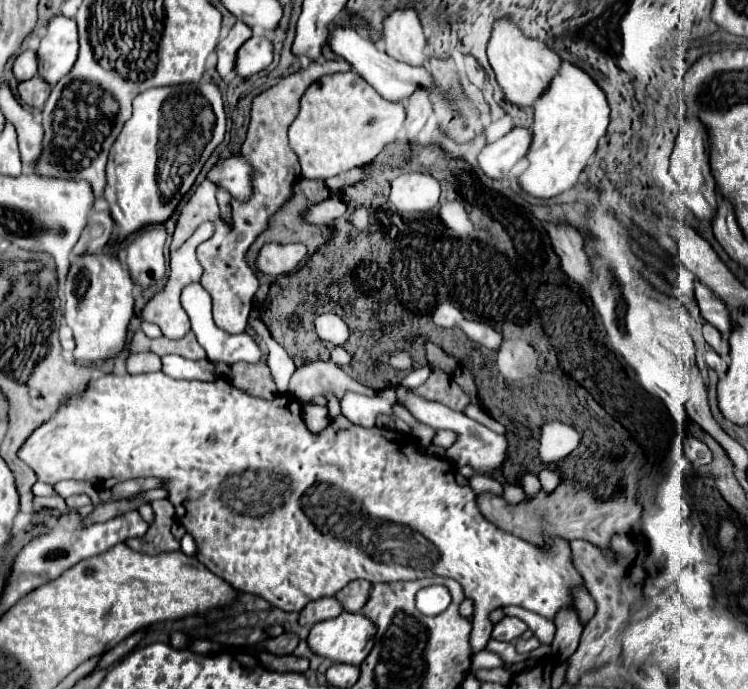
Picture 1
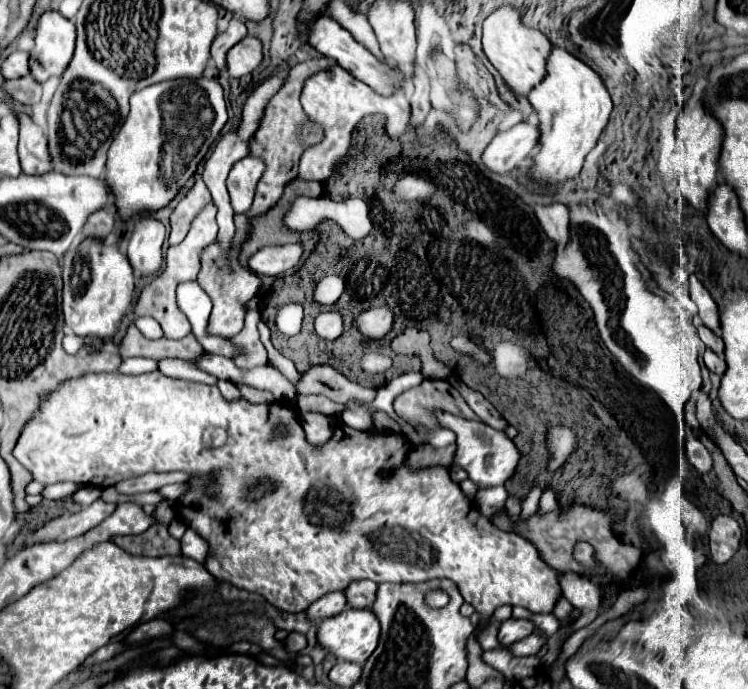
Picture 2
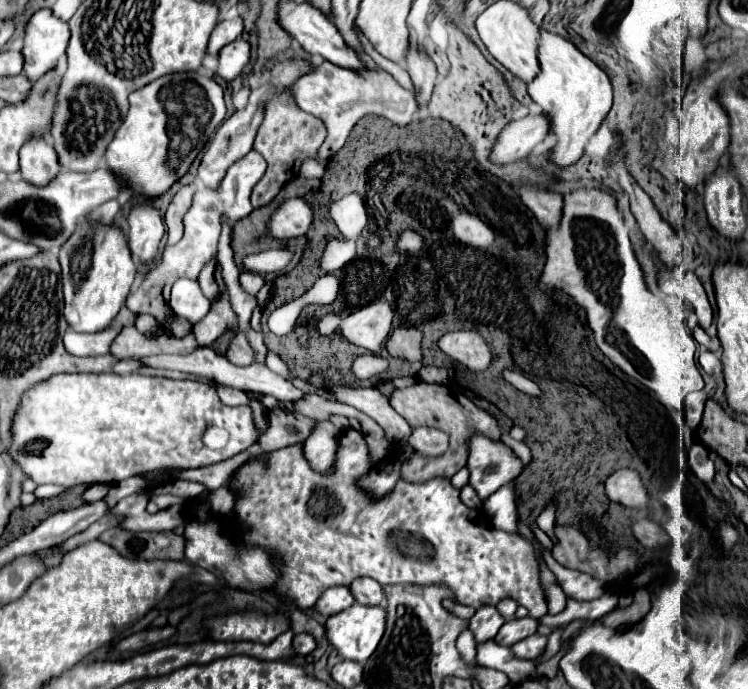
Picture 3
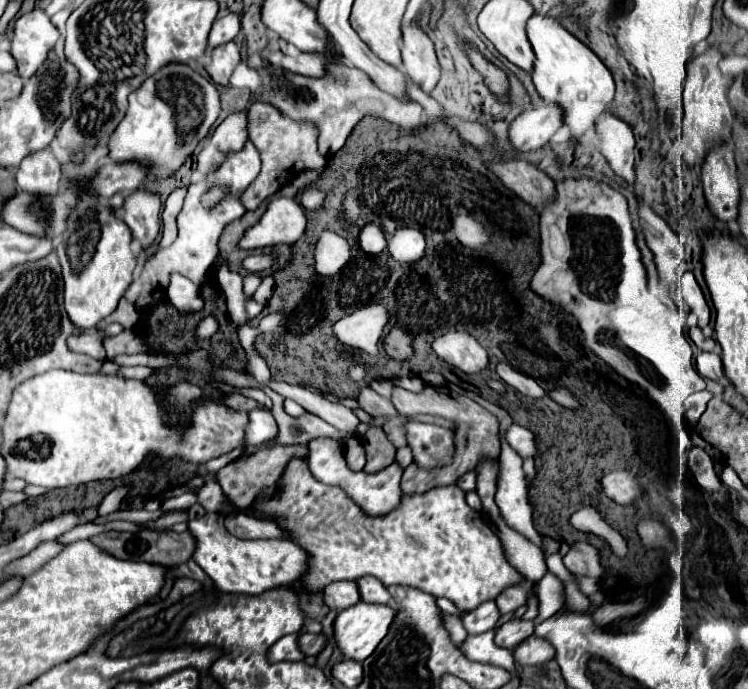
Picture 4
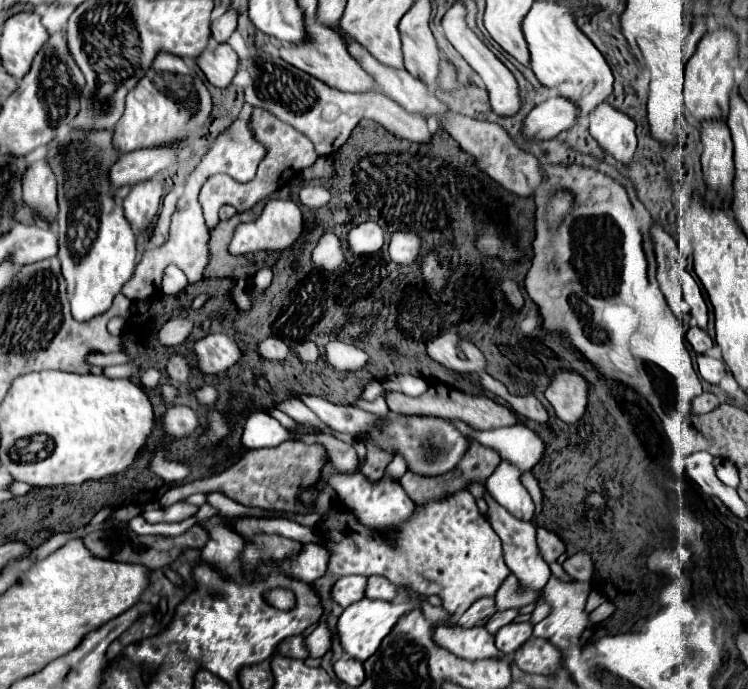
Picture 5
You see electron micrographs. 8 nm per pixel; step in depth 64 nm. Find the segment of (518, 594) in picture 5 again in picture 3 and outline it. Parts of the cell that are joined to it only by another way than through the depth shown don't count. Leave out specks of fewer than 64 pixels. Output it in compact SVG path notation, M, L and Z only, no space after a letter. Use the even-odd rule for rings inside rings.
M508 598L508 600L502 600L496 608L498 608L498 612L502 614L502 618L504 618L504 620L510 620L510 618L514 618L514 612L516 612L518 604L516 604L514 600L510 600L510 598Z

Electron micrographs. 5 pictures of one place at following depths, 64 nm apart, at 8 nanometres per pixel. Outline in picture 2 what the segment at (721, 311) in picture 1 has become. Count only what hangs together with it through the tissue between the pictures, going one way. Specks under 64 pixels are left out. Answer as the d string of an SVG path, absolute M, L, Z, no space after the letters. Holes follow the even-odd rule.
M694 274L690 276L690 298L696 302L698 316L702 318L702 322L708 328L712 328L718 336L722 336L722 328L720 328L720 308L712 300L710 292L706 290L706 286Z

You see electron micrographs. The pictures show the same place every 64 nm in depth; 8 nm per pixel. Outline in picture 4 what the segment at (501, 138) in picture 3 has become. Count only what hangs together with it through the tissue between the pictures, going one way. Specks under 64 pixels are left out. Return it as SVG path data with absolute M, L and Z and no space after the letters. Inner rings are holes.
M542 104L530 112L520 114L508 128L510 150L514 154L542 148L550 136L562 126L560 108L556 104Z

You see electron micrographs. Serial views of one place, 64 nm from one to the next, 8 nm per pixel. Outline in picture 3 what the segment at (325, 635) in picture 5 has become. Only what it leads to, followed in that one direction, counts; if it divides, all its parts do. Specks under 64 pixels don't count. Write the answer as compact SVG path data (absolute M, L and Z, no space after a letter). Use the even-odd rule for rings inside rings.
M296 634L294 640L292 640L292 648L294 648L296 654L306 656L316 648L316 642L314 642L314 638L310 634Z

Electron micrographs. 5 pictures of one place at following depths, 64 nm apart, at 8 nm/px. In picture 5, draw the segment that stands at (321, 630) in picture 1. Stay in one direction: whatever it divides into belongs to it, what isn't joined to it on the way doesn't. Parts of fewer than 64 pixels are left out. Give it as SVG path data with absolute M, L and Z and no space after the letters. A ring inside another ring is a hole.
M362 598L356 604L348 606L338 618L338 626L336 626L344 652L364 662L368 656L372 656L378 650L384 636L392 630L392 626L400 620L400 616L404 616L410 608L412 604L406 604L406 602L384 602L384 600L368 600L368 598Z

